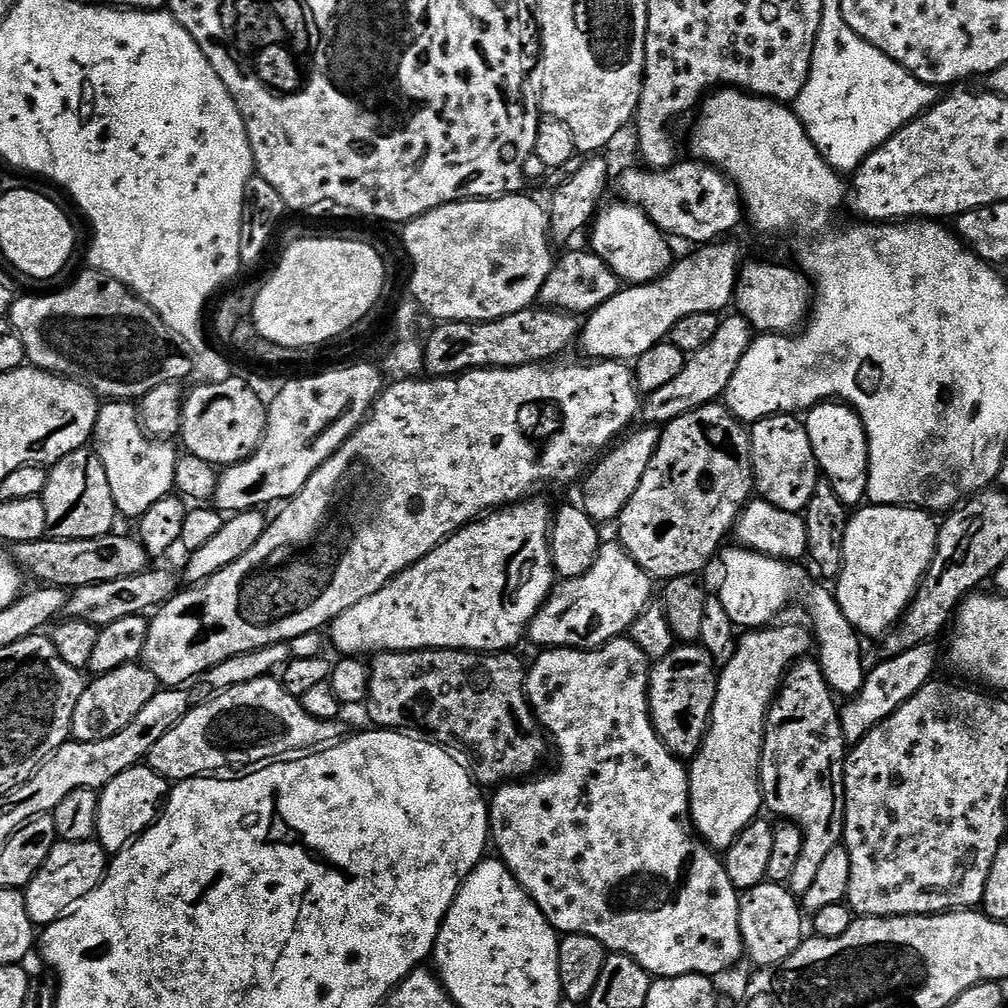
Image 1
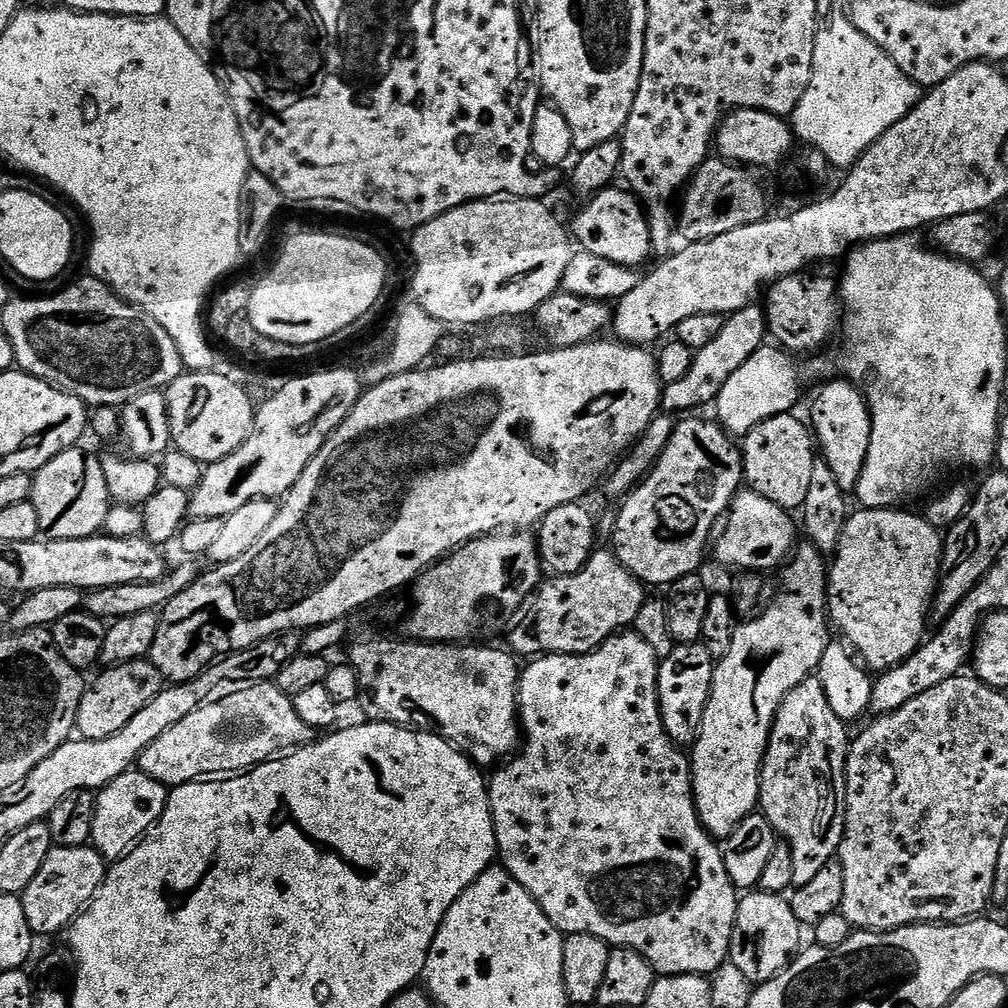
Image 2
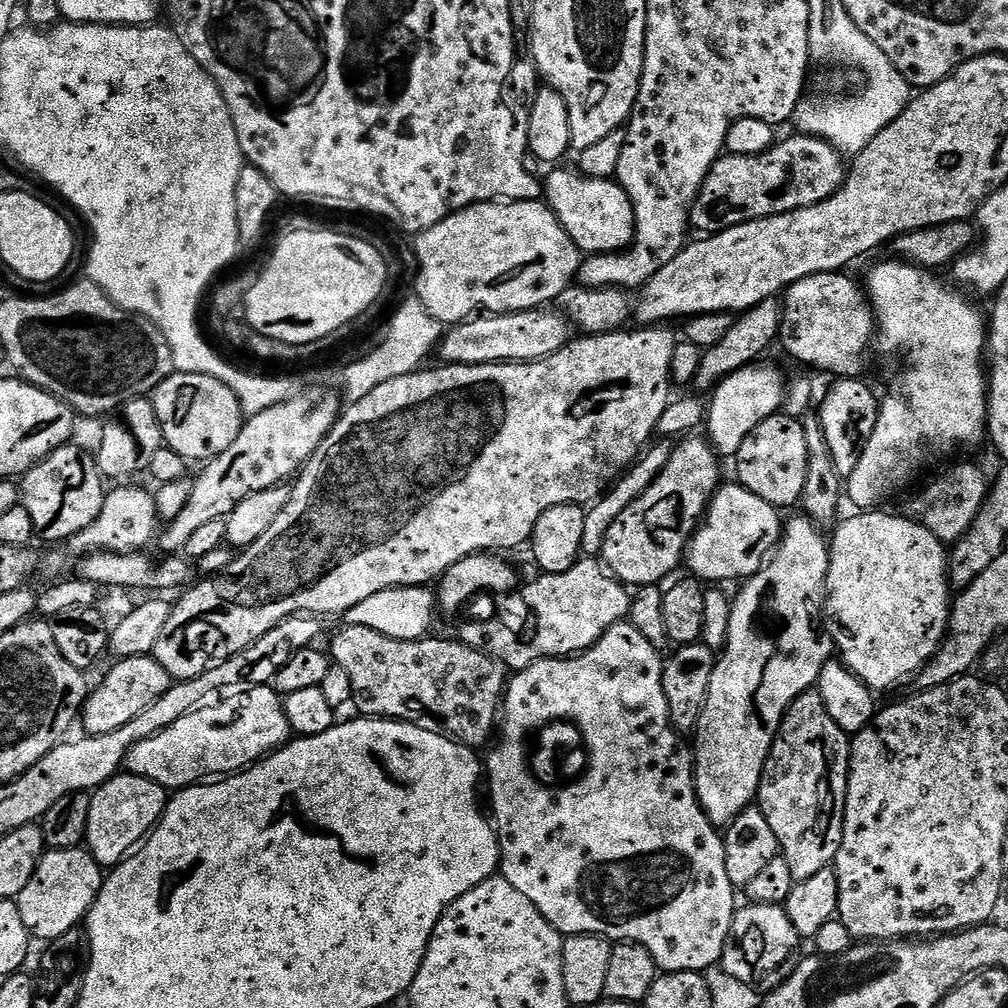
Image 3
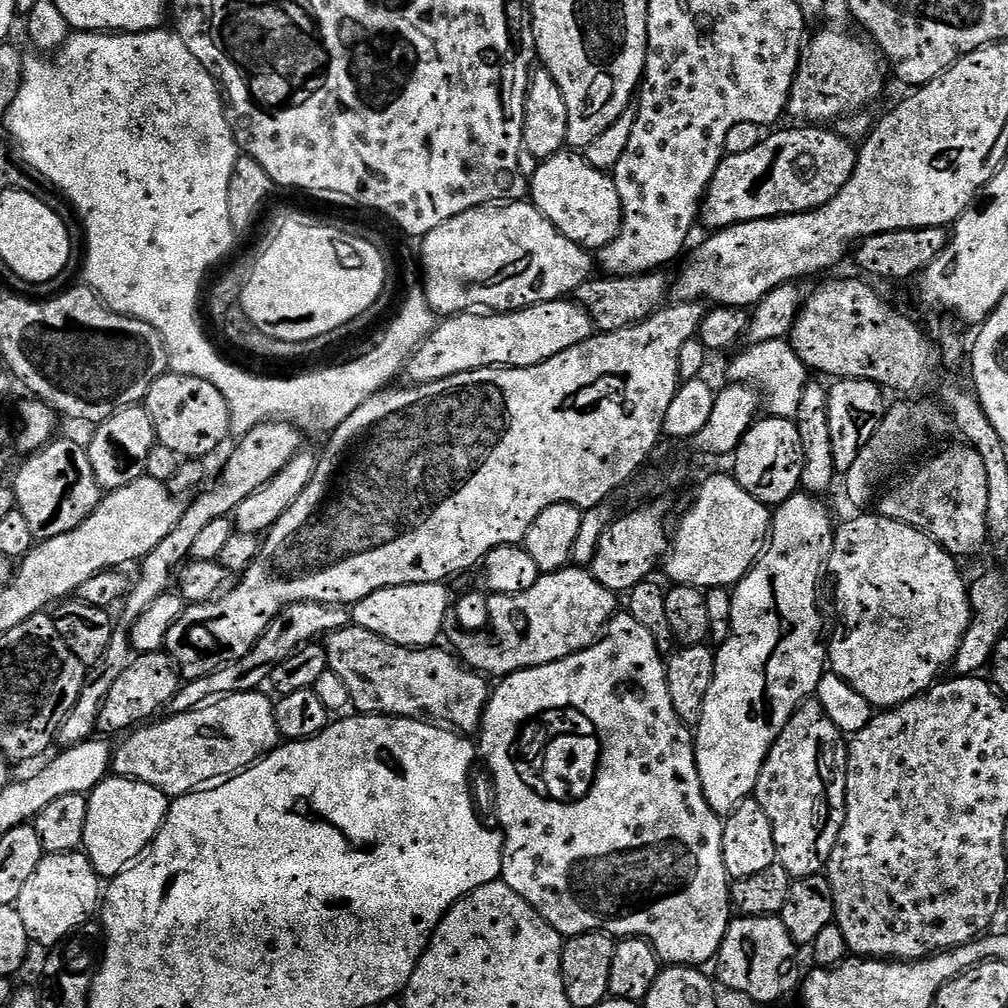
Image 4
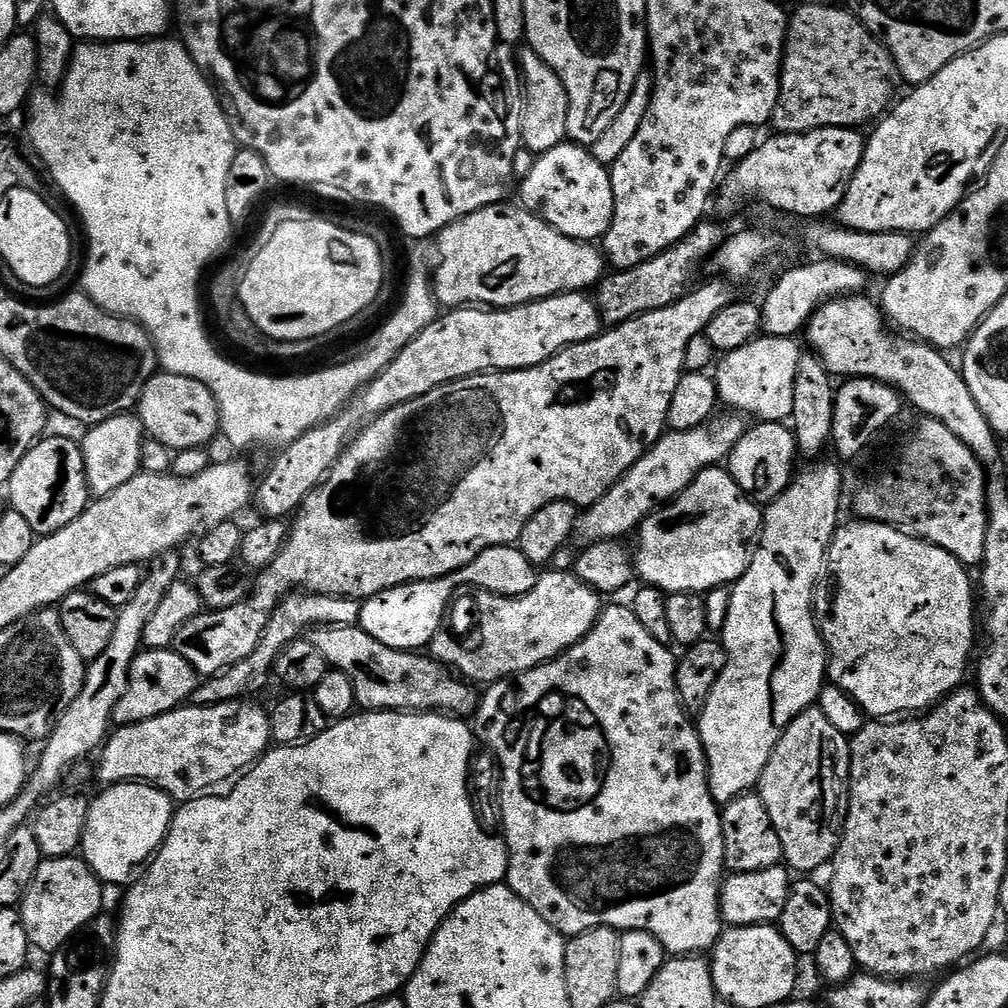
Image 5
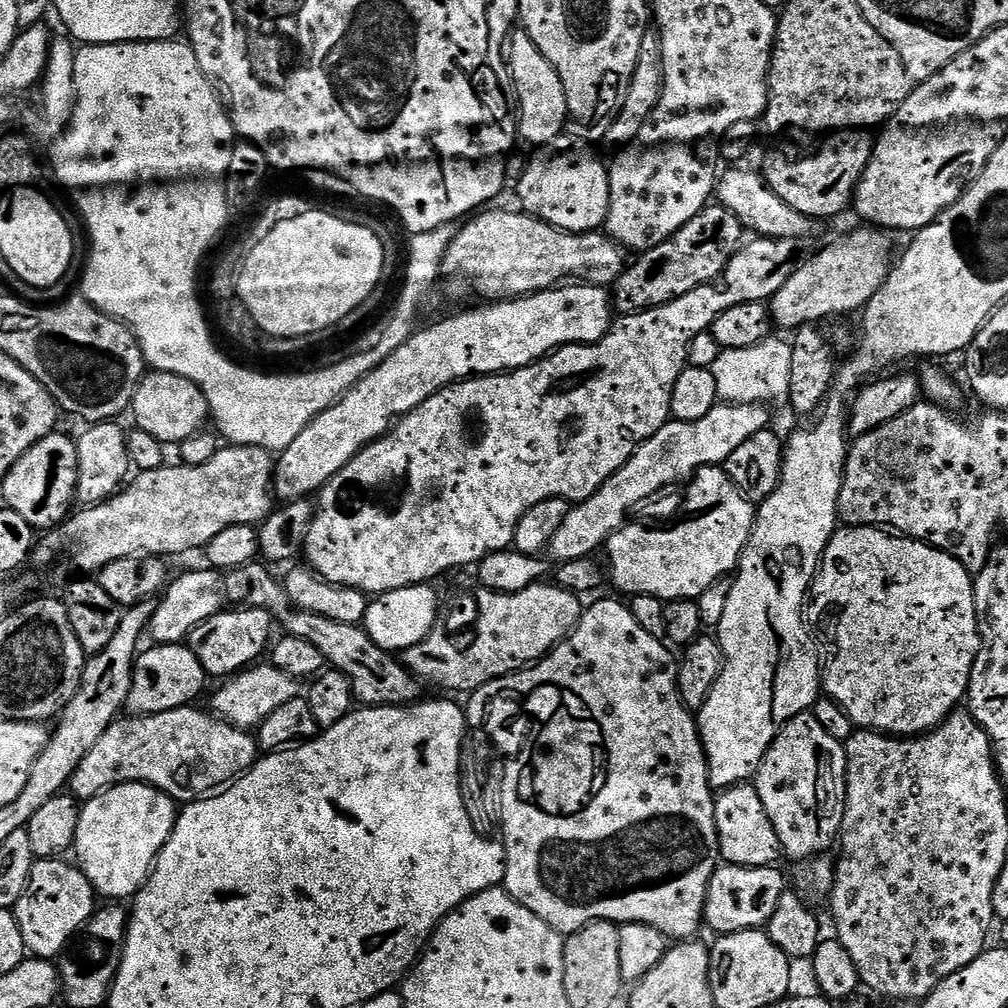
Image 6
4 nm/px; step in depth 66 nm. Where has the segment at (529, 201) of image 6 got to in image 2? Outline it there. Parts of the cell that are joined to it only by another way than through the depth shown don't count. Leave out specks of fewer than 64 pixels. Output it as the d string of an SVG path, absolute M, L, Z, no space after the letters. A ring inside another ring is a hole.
M616 187L602 188L595 193L585 203L589 204L573 218L570 232L575 243L583 251L627 268L639 269L640 264L646 263L648 255L653 255L654 252L648 225L648 213L645 205L637 200L631 191Z

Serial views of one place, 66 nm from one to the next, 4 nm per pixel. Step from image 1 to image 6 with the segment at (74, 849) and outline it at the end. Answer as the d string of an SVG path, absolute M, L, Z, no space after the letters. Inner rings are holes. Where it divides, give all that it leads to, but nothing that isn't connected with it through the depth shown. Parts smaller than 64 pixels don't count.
M64 858L37 859L30 882L14 909L25 949L42 960L55 961L73 943L72 935L91 918L98 901L98 893L86 874L75 863L66 861Z

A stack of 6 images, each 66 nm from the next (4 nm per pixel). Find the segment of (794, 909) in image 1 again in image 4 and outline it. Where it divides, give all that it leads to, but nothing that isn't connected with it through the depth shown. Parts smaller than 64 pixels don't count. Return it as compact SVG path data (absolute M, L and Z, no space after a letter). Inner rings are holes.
M740 916L733 919L720 947L719 983L730 990L740 990L756 1000L757 1005L772 1004L787 992L797 991L798 976L792 969L792 959L798 945L792 941L779 916Z

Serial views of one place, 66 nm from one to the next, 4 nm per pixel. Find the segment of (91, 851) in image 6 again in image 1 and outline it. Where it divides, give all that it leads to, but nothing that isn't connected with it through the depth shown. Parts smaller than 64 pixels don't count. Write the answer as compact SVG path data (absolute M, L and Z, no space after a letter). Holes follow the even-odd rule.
M147 766L131 768L111 780L100 792L98 806L96 840L104 847L104 851L109 854L121 852L147 828L151 828L160 817L169 791L169 781Z

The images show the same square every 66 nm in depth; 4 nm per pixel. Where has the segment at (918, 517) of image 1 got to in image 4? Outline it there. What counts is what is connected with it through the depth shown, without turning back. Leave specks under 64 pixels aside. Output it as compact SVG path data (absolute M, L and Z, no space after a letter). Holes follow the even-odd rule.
M856 514L853 520L848 520L844 525L835 529L832 537L832 552L828 556L826 565L826 576L832 579L832 620L830 624L830 639L826 644L826 660L830 665L831 671L840 675L843 680L866 702L870 702L873 709L887 710L896 708L899 704L905 704L907 700L913 700L915 696L920 696L927 692L933 684L941 679L940 671L944 667L951 665L956 656L957 649L971 620L971 604L968 601L969 585L964 584L960 577L960 568L957 557L952 556L937 542L932 540L924 532L920 532L914 526L903 524L902 522L892 521L888 517L879 514L873 516L864 516L868 514Z

